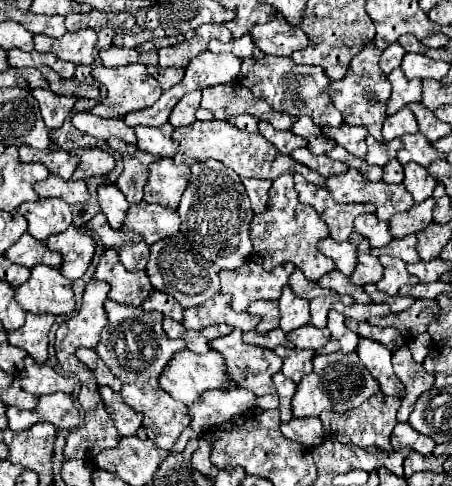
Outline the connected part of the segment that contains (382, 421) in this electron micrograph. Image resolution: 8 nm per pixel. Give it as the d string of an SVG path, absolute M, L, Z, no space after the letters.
M376 392L376 396L370 396L364 404L360 404L360 408L352 408L344 414L334 414L330 412L328 416L324 416L324 420L328 422L326 426L326 436L328 438L336 438L342 444L354 444L360 448L368 448L368 446L376 446L380 450L390 452L390 434L394 430L396 422L396 412L400 408L400 398L392 398L392 396L384 396L382 392Z

